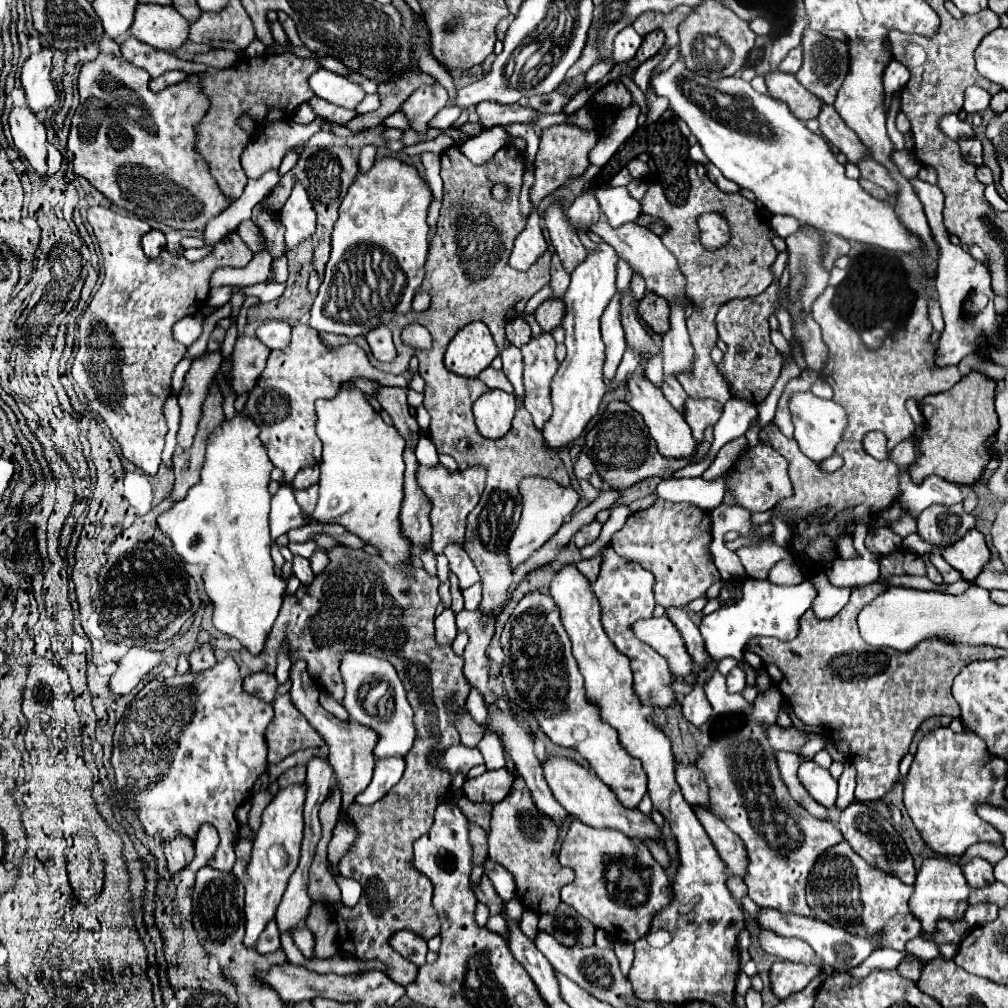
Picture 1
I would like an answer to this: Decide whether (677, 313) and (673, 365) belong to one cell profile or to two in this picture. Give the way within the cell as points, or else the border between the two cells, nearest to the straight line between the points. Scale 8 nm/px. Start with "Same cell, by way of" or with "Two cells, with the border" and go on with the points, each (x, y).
Same cell, by way of (678, 339)

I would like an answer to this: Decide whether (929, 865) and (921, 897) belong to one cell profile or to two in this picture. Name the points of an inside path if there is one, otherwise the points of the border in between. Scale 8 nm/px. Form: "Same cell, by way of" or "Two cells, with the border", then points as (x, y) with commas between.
Same cell, by way of (922, 892)

